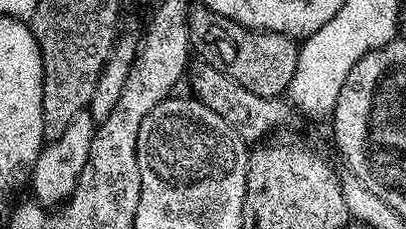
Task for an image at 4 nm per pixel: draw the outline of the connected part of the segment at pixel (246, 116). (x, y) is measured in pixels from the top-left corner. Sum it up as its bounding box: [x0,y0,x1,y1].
[187,60,291,143]

